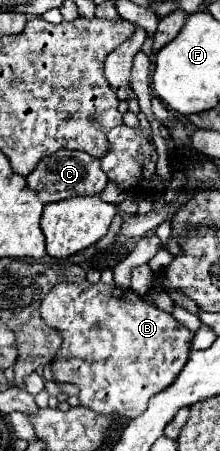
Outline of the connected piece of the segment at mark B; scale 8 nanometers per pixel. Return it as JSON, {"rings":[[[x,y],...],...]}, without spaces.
{"rings":[[[61,282],[41,302],[41,318],[49,326],[57,328],[63,336],[63,346],[55,354],[53,378],[57,382],[75,384],[79,388],[81,406],[87,406],[93,412],[119,414],[125,418],[135,418],[143,414],[149,398],[173,384],[173,380],[189,360],[193,334],[183,328],[171,314],[139,298],[141,296],[137,296],[132,289],[119,288],[114,283]]]}

